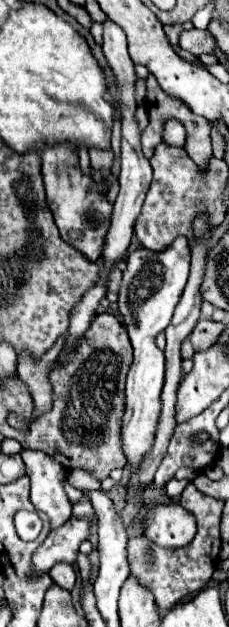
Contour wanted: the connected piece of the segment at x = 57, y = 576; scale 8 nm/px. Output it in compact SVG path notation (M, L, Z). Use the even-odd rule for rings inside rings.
M60 563L60 565L54 565L50 571L50 577L56 581L56 585L60 585L60 587L64 587L64 589L72 589L74 587L74 583L76 583L76 571L74 571L74 567L72 565L64 565L64 563Z

